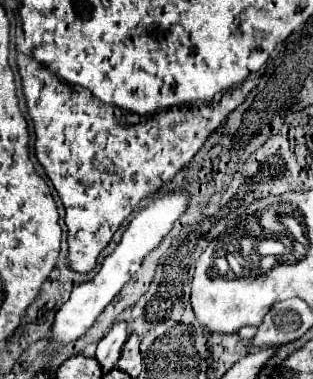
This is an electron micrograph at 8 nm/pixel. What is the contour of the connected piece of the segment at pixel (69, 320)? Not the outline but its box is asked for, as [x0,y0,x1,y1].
[50,193,188,347]

